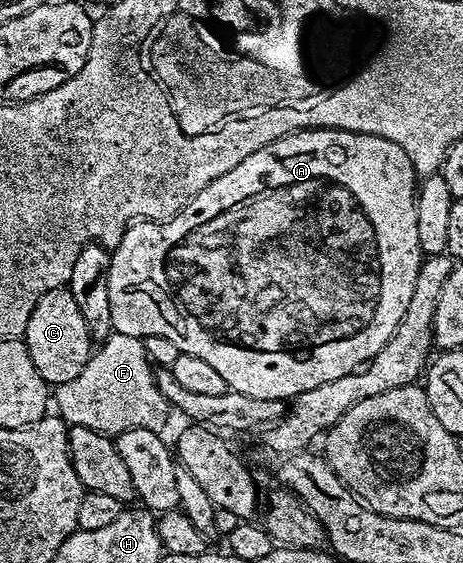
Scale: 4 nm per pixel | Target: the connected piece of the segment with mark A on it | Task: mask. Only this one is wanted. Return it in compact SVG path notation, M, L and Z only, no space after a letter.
M299 130L295 134L283 136L271 144L259 148L259 152L251 152L251 156L247 156L247 160L243 160L240 164L235 164L235 168L231 168L231 172L223 172L223 176L219 176L219 180L211 180L211 184L207 184L207 188L199 191L174 218L168 218L166 222L138 220L126 230L123 240L119 240L119 244L112 247L109 256L107 293L111 295L113 329L116 333L123 336L135 336L142 340L147 336L164 336L167 340L172 340L175 343L175 348L179 348L182 354L199 356L199 360L204 360L207 364L211 364L211 368L215 368L215 372L219 372L219 376L223 376L226 387L235 392L243 392L243 396L292 400L298 394L307 392L311 388L317 388L321 384L327 384L328 381L338 380L341 376L347 376L358 368L364 367L371 358L375 357L376 353L387 344L389 338L395 333L397 325L400 324L401 317L407 311L412 289L415 288L416 274L419 272L423 261L421 245L419 244L419 228L415 228L415 208L417 207L418 189L419 182L414 175L413 165L407 156L407 152L403 152L403 148L399 148L399 144L395 144L391 140L383 140L374 134L356 134L350 130Z

